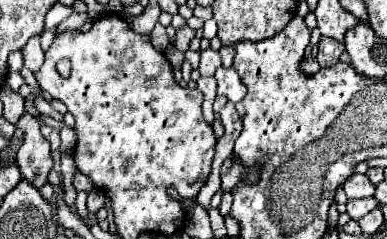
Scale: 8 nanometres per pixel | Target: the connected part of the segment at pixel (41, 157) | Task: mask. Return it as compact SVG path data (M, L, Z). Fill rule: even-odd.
M24 114L16 124L24 133L24 144L18 150L16 164L26 182L36 188L48 184L48 174L52 170L51 149L40 132L40 120Z

